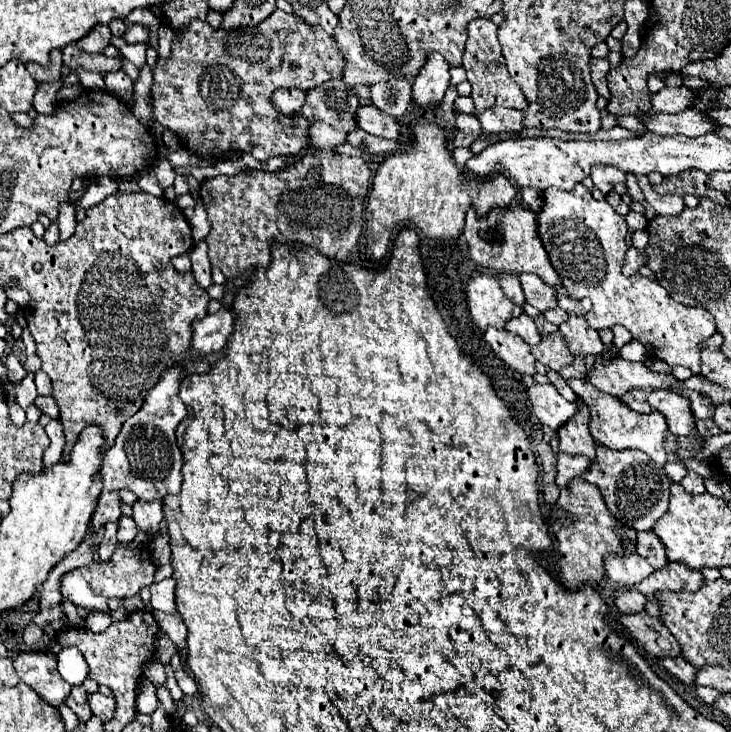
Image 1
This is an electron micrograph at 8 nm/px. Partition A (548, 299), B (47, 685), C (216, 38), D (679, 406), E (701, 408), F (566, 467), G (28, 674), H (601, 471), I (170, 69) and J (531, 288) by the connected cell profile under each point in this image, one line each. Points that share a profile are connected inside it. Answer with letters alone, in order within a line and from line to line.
A J
B G
C I
D
E
F
H

